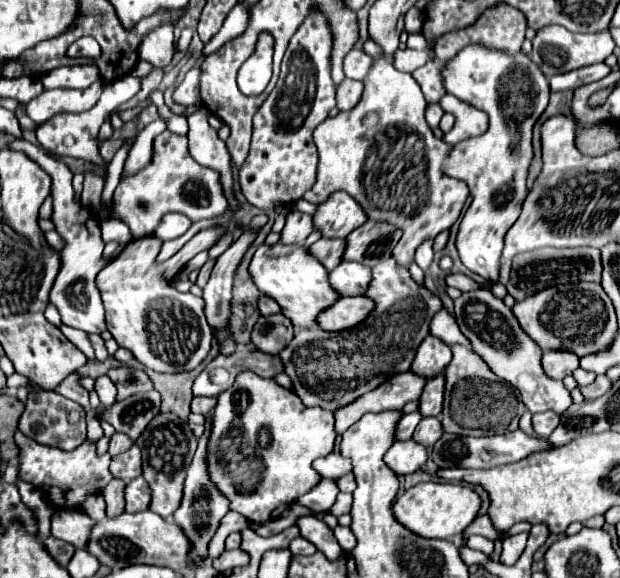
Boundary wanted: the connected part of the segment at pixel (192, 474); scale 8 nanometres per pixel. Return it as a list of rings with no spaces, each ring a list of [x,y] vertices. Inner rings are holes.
[[[207,415],[207,425],[205,425],[205,435],[199,441],[197,453],[193,457],[193,463],[187,471],[187,479],[185,479],[185,491],[183,491],[183,501],[175,513],[175,523],[181,525],[181,529],[185,531],[185,535],[189,537],[189,541],[193,543],[195,553],[205,555],[207,557],[207,543],[213,537],[221,517],[229,511],[229,501],[215,489],[215,485],[209,481],[207,477],[207,467],[205,467],[205,449],[207,449],[207,435],[211,429],[211,417]]]

